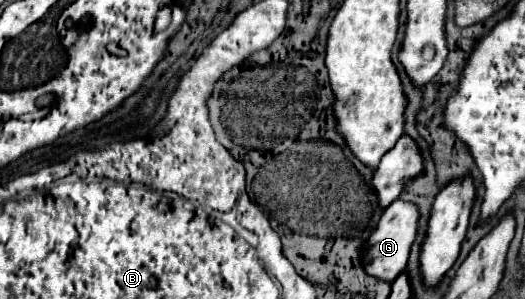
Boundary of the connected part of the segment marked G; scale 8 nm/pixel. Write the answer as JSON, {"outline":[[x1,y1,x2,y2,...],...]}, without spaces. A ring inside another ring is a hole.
{"outline":[[397,199,395,203,391,203,381,219,377,221,375,229,371,231,371,235,367,237,367,249,363,253,363,267,365,267,365,273,371,275,371,277,377,277,381,281,395,281,395,277,405,269,407,265,407,259,409,259,409,249,411,249,411,243,415,241,415,233,417,233,417,219,419,219,419,213,417,213,417,205,415,203,405,203,401,199]]}

